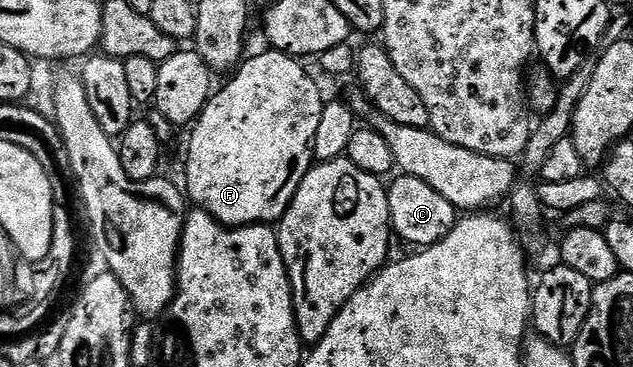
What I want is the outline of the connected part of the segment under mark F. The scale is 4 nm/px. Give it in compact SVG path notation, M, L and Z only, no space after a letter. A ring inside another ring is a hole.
M267 50L268 52L260 52L257 56L249 55L247 59L243 61L235 69L234 75L231 77L233 78L232 81L229 82L228 85L225 86L224 89L213 91L212 97L209 98L207 106L202 110L202 114L200 115L199 120L196 121L194 127L191 129L192 137L188 140L188 161L184 164L184 180L188 183L188 192L186 188L186 196L193 200L195 207L199 209L201 212L208 212L209 215L213 217L213 219L217 220L220 224L223 224L225 228L245 228L247 224L267 224L269 226L275 225L277 222L280 221L281 218L284 216L284 211L288 209L290 206L290 202L294 198L294 194L298 190L298 186L302 182L302 178L306 178L306 174L313 168L314 166L314 157L312 154L312 139L314 138L314 134L318 134L318 122L322 119L322 110L326 107L326 100L325 97L320 97L320 88L318 85L312 81L312 76L310 73L307 72L306 69L303 68L301 61L294 56L287 56L284 52L277 52L275 50Z

